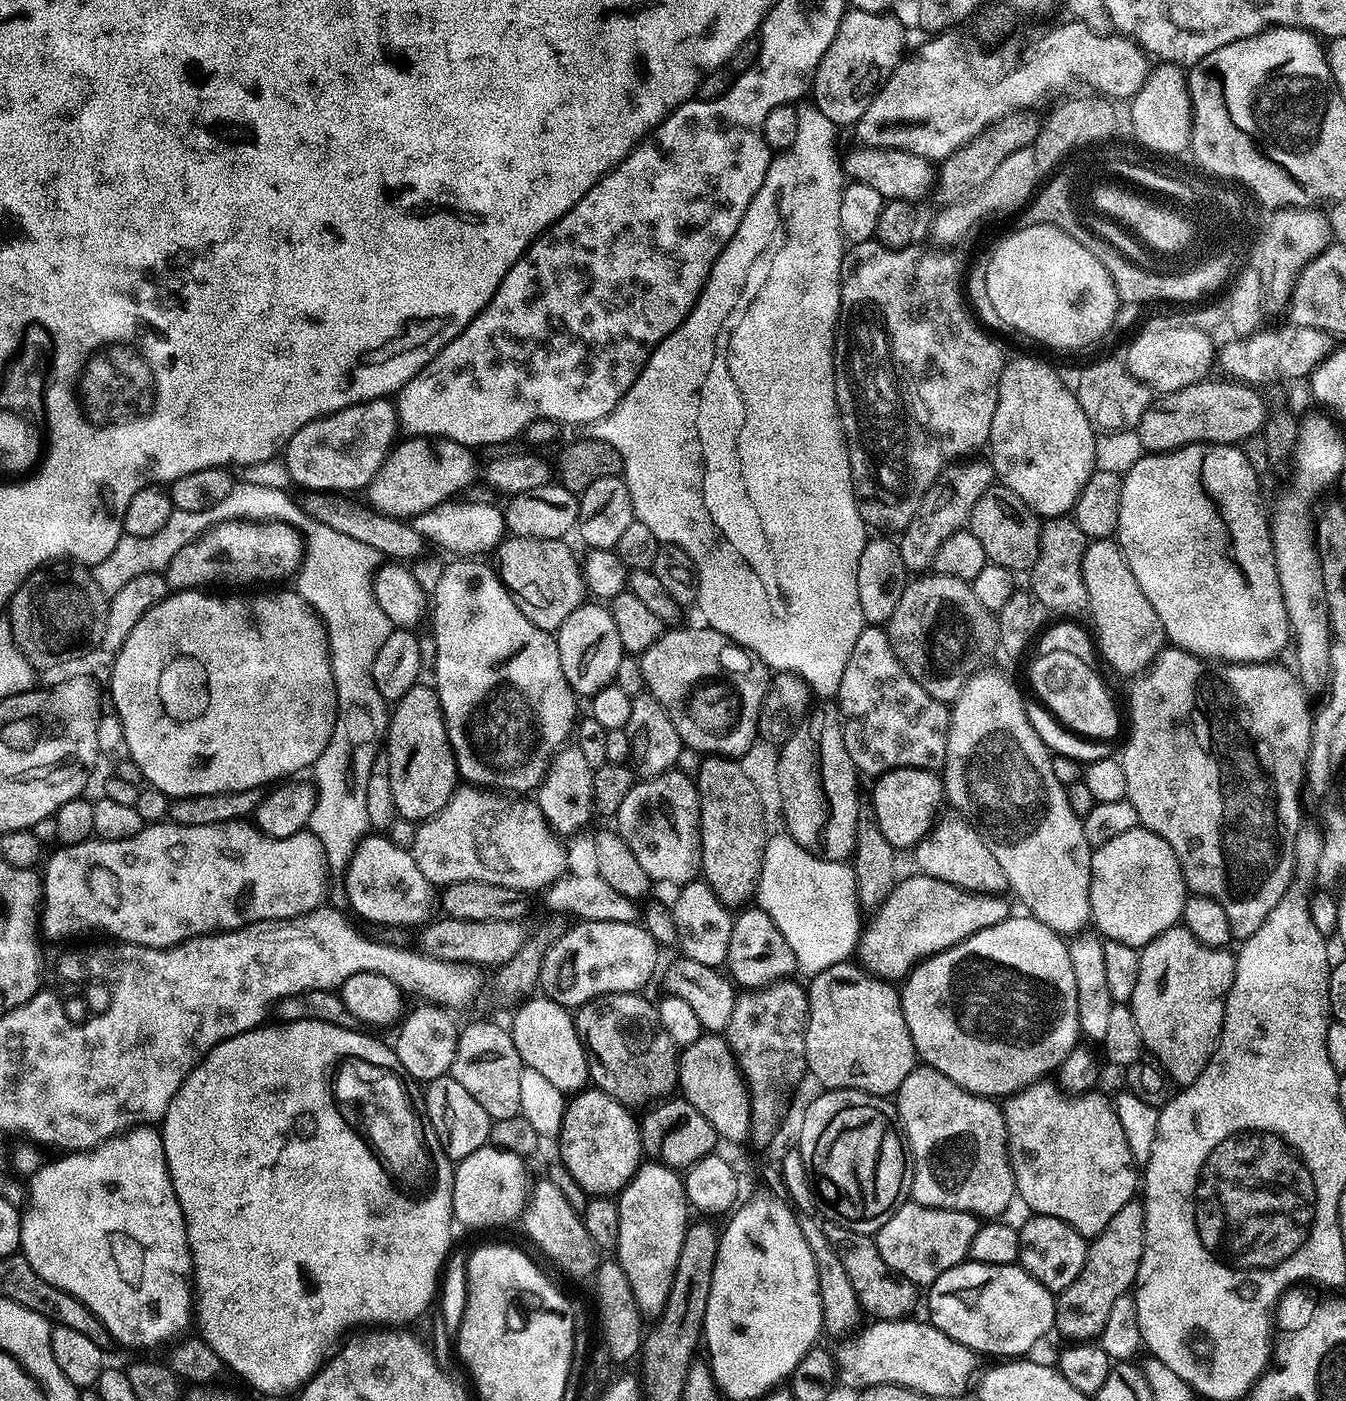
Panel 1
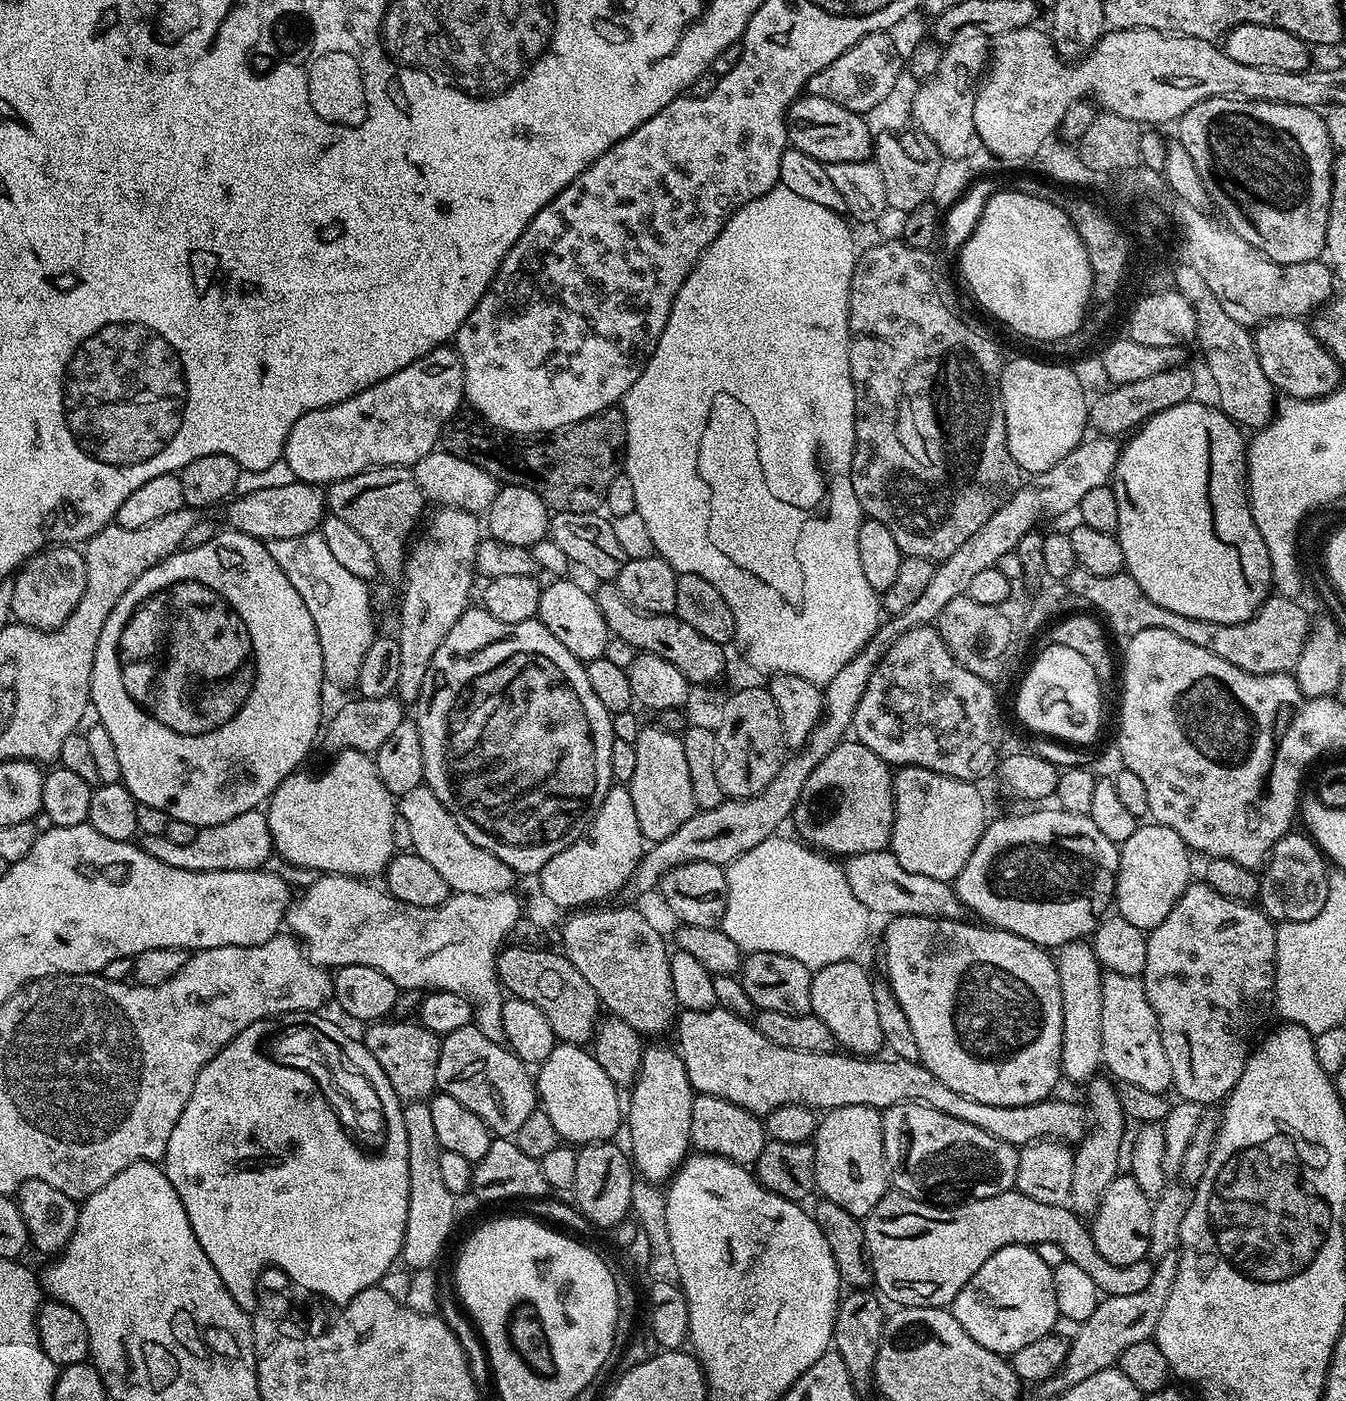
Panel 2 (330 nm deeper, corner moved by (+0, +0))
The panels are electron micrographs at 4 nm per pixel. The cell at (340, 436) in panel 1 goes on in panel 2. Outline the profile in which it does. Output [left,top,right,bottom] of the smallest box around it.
[282,346,464,486]

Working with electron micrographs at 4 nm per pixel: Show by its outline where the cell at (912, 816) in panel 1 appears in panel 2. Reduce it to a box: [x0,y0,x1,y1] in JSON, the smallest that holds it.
[792,738,894,858]

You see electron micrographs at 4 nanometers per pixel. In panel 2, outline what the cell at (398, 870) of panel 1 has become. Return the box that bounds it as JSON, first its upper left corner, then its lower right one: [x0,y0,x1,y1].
[266,751,394,878]

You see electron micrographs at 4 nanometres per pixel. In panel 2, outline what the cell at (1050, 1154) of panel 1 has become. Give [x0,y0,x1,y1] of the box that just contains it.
[1090,1174,1154,1266]

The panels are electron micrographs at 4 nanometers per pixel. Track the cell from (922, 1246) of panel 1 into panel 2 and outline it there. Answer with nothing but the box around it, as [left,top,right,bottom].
[862,1190,1154,1308]

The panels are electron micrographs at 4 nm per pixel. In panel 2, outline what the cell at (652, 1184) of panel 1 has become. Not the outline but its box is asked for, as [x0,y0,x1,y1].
[626,1042,694,1186]

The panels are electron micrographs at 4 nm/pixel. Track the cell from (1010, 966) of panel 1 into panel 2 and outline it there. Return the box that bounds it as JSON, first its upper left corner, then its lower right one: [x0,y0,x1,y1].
[884,916,1062,1106]

